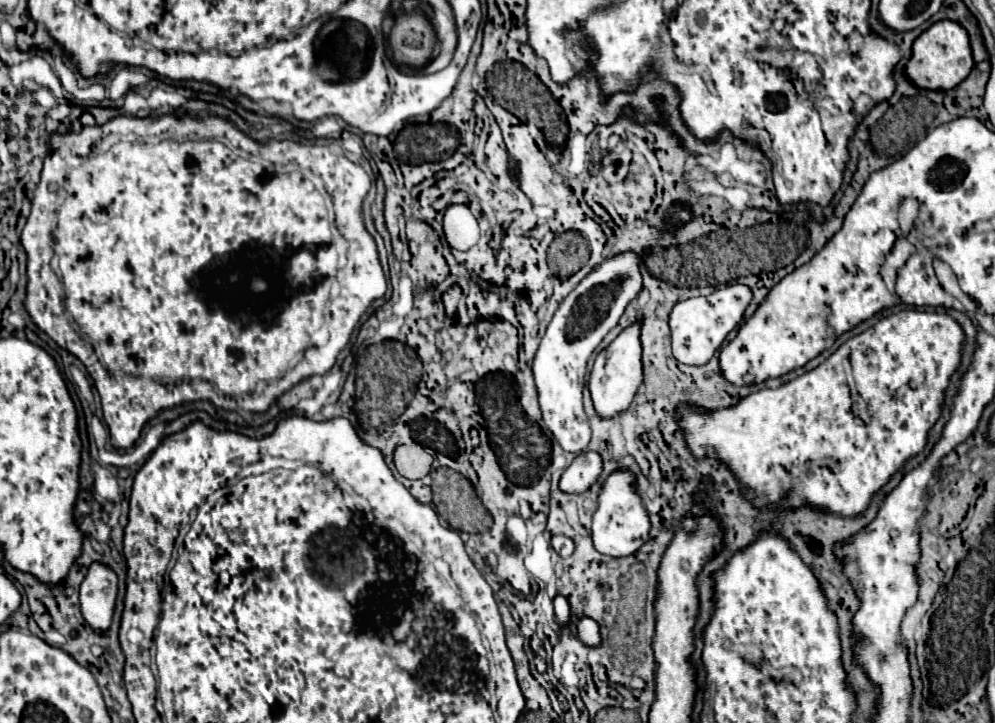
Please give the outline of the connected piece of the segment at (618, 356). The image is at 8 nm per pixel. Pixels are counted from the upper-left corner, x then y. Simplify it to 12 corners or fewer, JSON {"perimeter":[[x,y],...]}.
{"perimeter":[[640,326],[594,360],[588,388],[602,418],[624,412],[642,384]]}

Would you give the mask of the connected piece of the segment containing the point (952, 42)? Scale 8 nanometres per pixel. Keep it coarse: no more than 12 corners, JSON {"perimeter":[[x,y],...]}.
{"perimeter":[[950,20],[924,30],[904,68],[910,84],[952,90],[974,62]]}

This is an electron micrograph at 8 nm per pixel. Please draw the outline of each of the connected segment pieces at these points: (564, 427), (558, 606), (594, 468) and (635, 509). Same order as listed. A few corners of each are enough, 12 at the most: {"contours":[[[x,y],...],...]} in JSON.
{"contours":[[[642,256],[602,260],[562,300],[532,366],[546,426],[590,442],[590,350],[642,290]],[[564,596],[554,598],[554,614],[560,626],[570,624],[570,604]],[[584,452],[562,474],[564,492],[586,492],[600,476],[602,460]],[[618,468],[598,494],[594,548],[634,554],[650,538],[636,476]]]}

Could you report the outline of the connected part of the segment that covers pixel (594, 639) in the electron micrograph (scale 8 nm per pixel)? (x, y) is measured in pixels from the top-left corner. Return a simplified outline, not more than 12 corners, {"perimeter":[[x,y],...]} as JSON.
{"perimeter":[[578,618],[578,640],[600,646],[600,626],[592,618]]}

